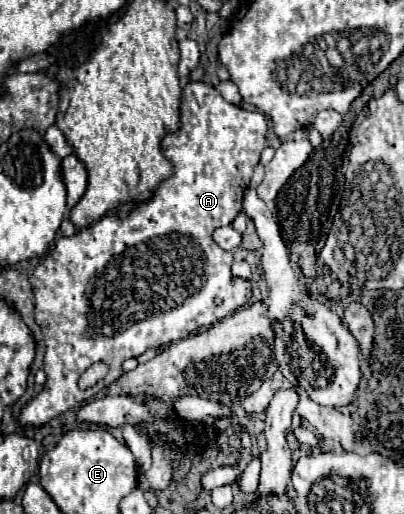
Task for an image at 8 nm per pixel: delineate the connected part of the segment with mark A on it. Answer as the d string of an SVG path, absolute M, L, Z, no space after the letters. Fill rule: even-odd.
M190 81L184 87L180 119L182 129L168 133L162 139L164 153L176 171L154 191L152 199L138 203L124 219L106 215L72 237L58 237L48 255L34 269L30 285L34 293L34 319L40 325L46 343L46 383L42 391L22 409L22 427L46 425L52 417L88 401L90 395L94 397L122 375L124 359L138 357L146 349L158 349L172 341L184 339L248 303L252 295L250 279L232 275L234 255L218 247L212 233L216 227L232 223L242 211L244 189L250 185L254 167L266 147L268 117L260 111L246 111L224 101L224 97L208 83ZM216 295L222 295L222 305L214 303ZM98 361L108 365L106 379L86 391L78 389L78 377Z

